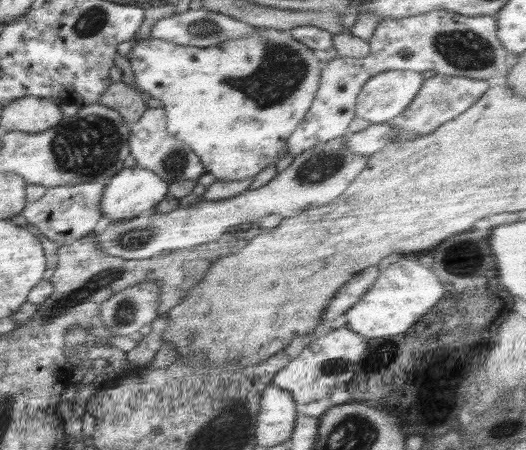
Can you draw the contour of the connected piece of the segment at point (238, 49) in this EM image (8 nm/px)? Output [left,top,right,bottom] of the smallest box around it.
[128,27,323,181]

